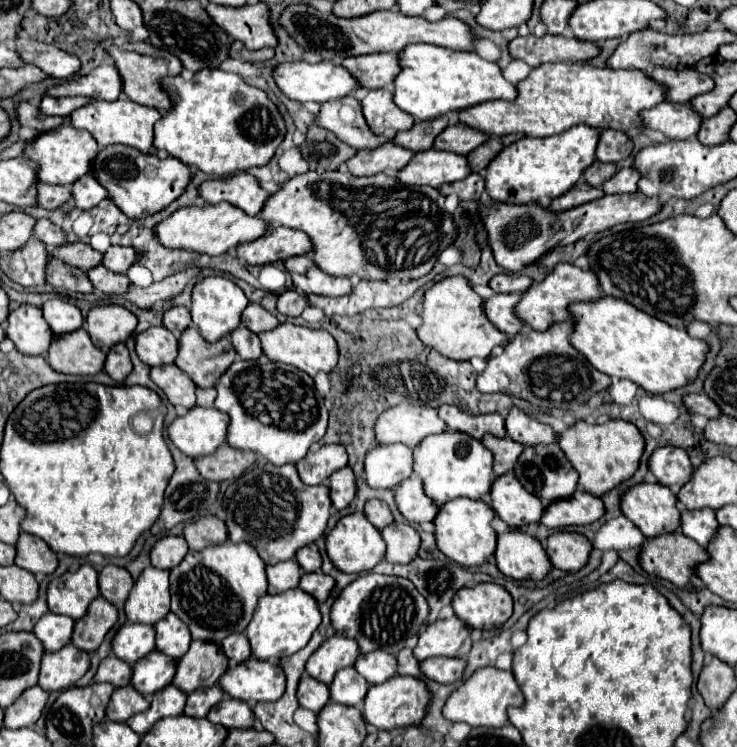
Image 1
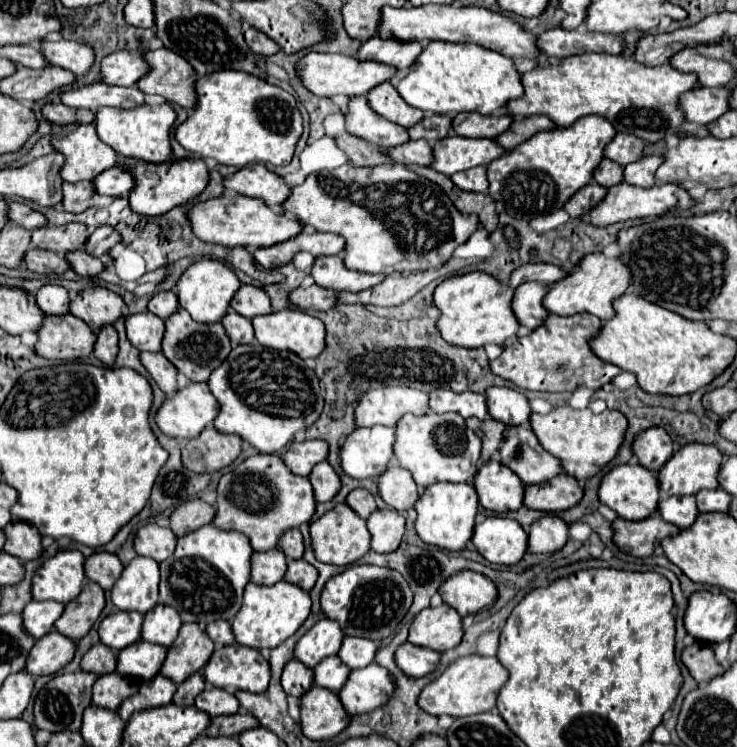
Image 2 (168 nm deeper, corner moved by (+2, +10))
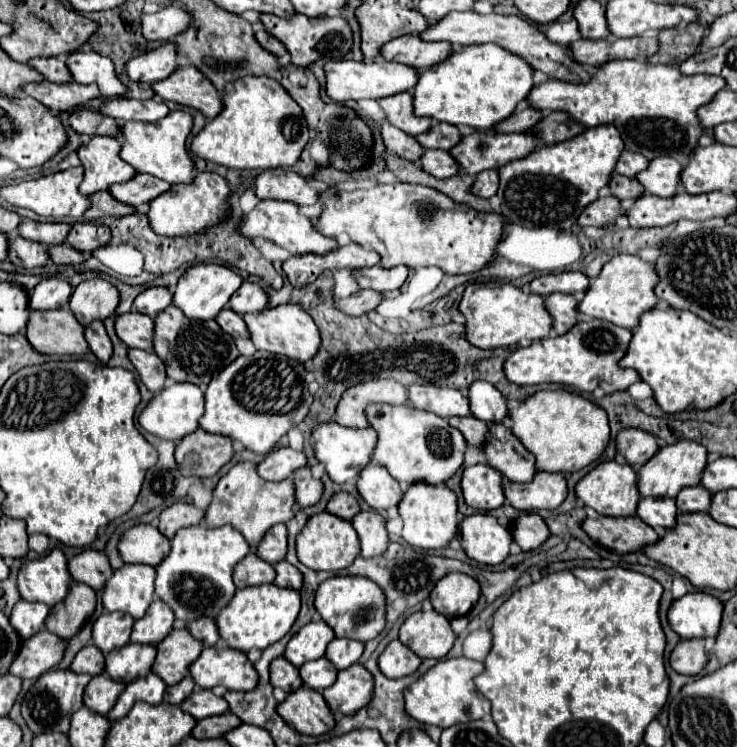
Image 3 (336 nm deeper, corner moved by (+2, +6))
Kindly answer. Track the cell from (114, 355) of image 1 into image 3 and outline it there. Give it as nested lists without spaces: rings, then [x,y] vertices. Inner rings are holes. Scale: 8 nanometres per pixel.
[[[92,322],[88,328],[86,328],[86,340],[88,340],[88,346],[90,350],[94,352],[94,356],[100,360],[100,362],[108,362],[110,356],[112,356],[112,342],[106,334],[106,328],[102,322]]]

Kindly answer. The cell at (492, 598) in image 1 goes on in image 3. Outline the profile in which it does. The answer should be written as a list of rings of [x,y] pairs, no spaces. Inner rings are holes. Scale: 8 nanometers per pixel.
[[[452,572],[440,578],[440,582],[430,592],[430,604],[436,612],[446,618],[464,616],[480,598],[480,586],[474,578]]]

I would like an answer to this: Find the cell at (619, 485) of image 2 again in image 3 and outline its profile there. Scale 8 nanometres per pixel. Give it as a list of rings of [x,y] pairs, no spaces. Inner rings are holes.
[[[616,460],[600,462],[598,466],[594,466],[584,478],[578,480],[578,484],[574,486],[574,492],[584,502],[584,506],[596,510],[602,516],[634,516],[636,506],[640,502],[634,468],[630,464],[622,464]]]

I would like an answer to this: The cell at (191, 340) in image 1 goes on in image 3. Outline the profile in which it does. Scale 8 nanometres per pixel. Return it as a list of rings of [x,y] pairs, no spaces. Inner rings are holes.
[[[174,304],[154,318],[154,352],[164,362],[170,380],[190,382],[202,390],[216,374],[220,374],[220,370],[226,368],[226,364],[238,358],[234,338],[230,338],[230,334],[226,334],[214,320],[190,320]]]

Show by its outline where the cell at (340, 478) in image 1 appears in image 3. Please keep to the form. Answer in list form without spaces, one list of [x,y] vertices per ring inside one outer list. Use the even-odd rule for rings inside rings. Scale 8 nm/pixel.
[[[300,468],[298,472],[294,472],[294,496],[296,496],[296,506],[306,508],[312,506],[320,500],[322,496],[322,482],[314,480],[310,474],[310,468]]]

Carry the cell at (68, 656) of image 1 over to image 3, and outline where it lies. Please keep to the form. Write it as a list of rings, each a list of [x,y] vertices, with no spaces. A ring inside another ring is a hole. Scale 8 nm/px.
[[[48,630],[22,640],[22,646],[10,664],[10,674],[18,678],[40,678],[44,672],[54,668],[66,650],[66,642]]]

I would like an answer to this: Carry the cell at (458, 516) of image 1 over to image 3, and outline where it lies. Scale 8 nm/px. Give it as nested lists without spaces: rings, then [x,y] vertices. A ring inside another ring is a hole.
[[[414,482],[404,492],[404,496],[398,502],[398,514],[404,520],[402,538],[406,544],[422,550],[436,550],[448,546],[448,542],[458,532],[458,518],[456,518],[458,506],[456,506],[456,494],[448,490],[444,484],[426,484],[426,482]]]

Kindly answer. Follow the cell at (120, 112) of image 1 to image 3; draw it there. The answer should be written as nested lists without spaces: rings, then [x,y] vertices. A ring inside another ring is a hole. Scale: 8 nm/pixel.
[[[170,112],[166,118],[146,124],[146,122],[124,122],[122,126],[122,150],[120,156],[124,162],[134,166],[138,172],[152,174],[170,184],[190,184],[196,176],[194,162],[186,150],[186,138],[192,130],[192,116],[188,112]]]

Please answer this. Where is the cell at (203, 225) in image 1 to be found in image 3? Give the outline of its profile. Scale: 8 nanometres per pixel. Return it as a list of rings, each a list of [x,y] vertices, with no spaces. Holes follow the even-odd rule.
[[[260,200],[258,206],[248,216],[244,216],[240,232],[246,238],[262,236],[262,238],[266,238],[266,240],[270,240],[270,242],[274,242],[274,244],[290,250],[292,254],[326,254],[326,252],[338,248],[338,242],[334,238],[322,236],[314,228],[314,224],[310,222],[310,218],[306,218],[306,216],[302,216],[298,212],[296,204],[282,202],[282,200]]]

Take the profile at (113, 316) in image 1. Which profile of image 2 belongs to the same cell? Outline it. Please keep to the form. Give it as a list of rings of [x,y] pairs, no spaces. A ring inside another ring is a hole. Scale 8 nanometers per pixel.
[[[88,288],[70,302],[70,312],[84,320],[94,334],[106,324],[114,324],[126,312],[124,300],[106,288]]]

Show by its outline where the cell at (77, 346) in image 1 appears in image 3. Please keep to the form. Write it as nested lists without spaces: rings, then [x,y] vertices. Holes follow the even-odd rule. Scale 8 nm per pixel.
[[[68,308],[30,312],[26,338],[34,350],[50,356],[72,356],[88,350],[84,328]]]

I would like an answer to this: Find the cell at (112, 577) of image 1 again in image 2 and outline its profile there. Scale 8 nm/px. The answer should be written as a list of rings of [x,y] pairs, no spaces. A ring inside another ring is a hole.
[[[96,552],[90,558],[86,558],[86,576],[100,584],[104,590],[112,590],[114,582],[120,578],[124,566],[116,554],[110,552]]]

